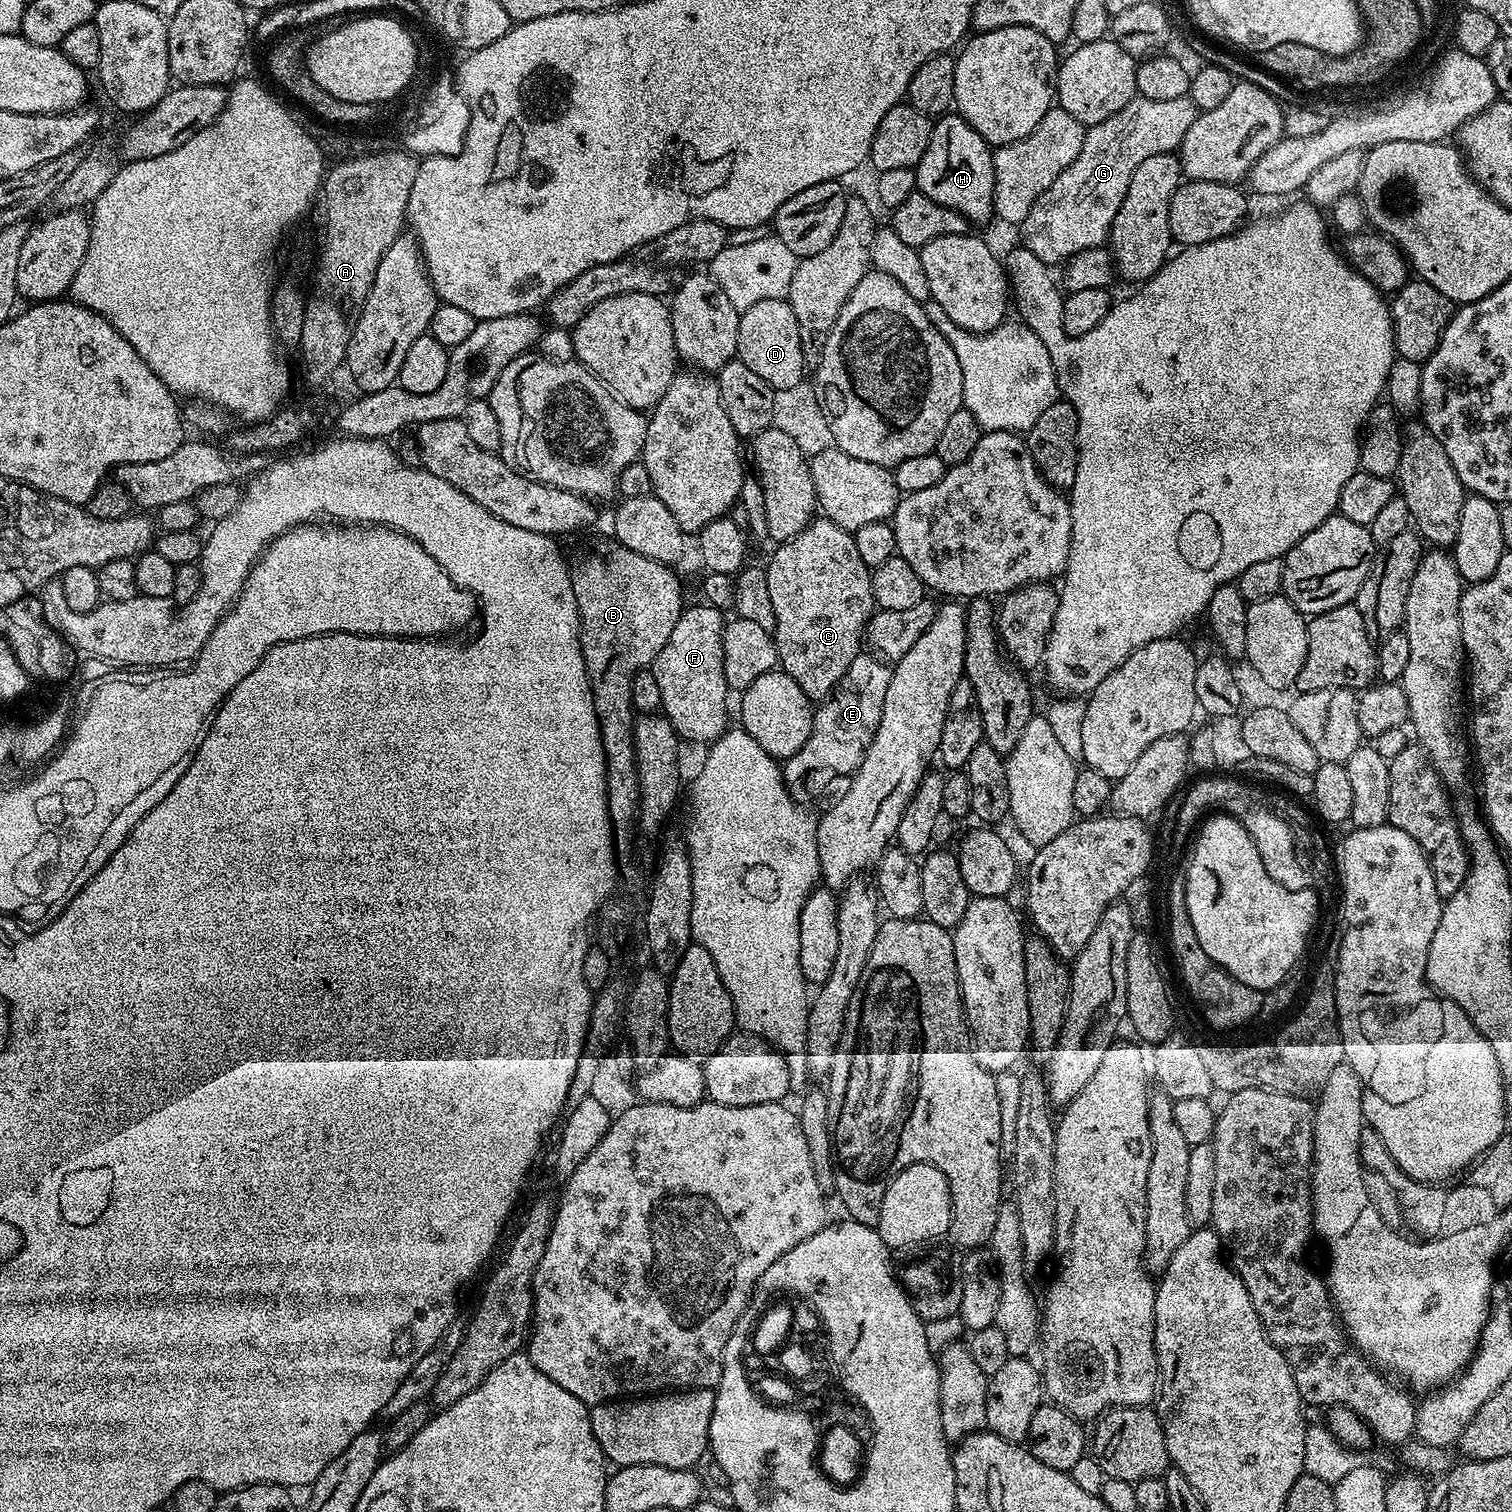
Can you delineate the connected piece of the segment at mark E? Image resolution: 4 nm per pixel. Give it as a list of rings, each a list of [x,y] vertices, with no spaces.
[[[876,654],[858,655],[832,695],[813,711],[812,733],[806,738],[806,746],[782,764],[784,784],[797,804],[807,805],[808,800],[818,799],[831,784],[847,781],[858,770],[878,730],[891,677],[889,661]]]

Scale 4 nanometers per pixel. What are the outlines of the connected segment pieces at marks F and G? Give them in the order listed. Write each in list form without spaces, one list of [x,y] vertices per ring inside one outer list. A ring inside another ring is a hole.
[[[703,606],[697,612],[685,610],[680,613],[678,622],[662,650],[656,656],[656,661],[650,666],[654,679],[658,682],[658,690],[662,693],[660,707],[676,731],[681,741],[693,740],[696,744],[711,745],[730,728],[728,723],[728,696],[730,689],[724,673],[724,625],[725,613],[711,606]]]
[[[1137,95],[1118,114],[1110,114],[1106,122],[1091,125],[1084,133],[1078,158],[1054,178],[1050,190],[1036,199],[1030,214],[1019,225],[1023,247],[1038,254],[1044,266],[1060,266],[1082,250],[1101,247],[1109,239],[1112,223],[1138,166],[1146,158],[1154,158],[1154,154],[1175,153],[1197,115],[1198,109],[1187,96],[1158,102]]]

